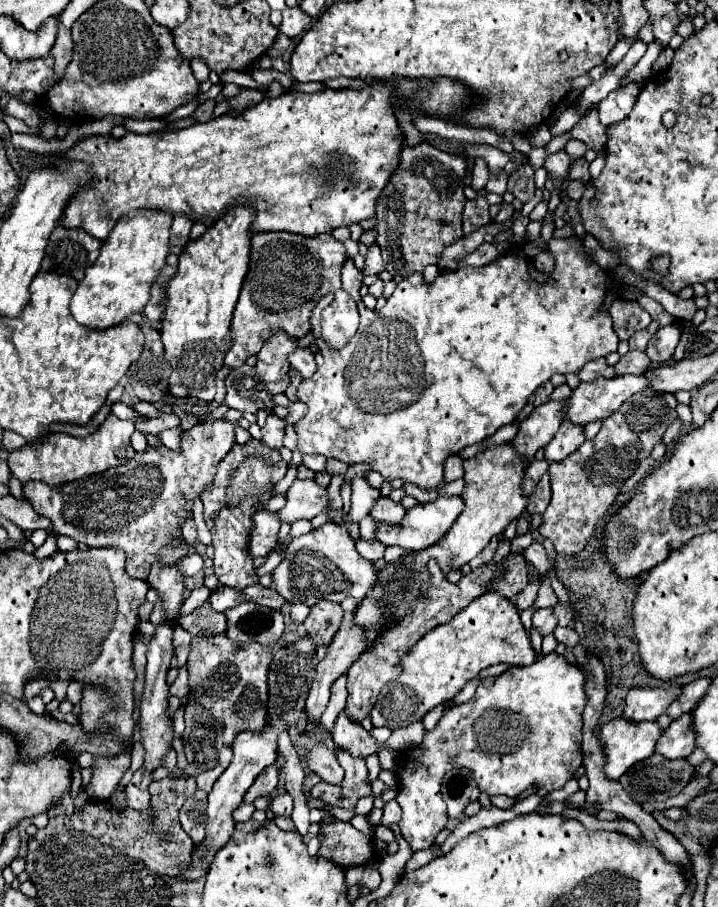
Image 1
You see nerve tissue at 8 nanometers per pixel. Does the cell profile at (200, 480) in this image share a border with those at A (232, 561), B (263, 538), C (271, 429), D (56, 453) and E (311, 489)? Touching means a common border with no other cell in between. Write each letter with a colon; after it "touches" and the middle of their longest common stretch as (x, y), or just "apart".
A: touches (215, 472)
B: apart
C: apart
D: touches (81, 478)
E: apart

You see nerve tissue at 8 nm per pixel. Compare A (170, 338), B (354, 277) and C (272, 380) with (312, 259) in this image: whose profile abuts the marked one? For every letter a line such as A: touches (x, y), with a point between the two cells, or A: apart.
A: touches (237, 300)
B: touches (340, 273)
C: touches (273, 334)

